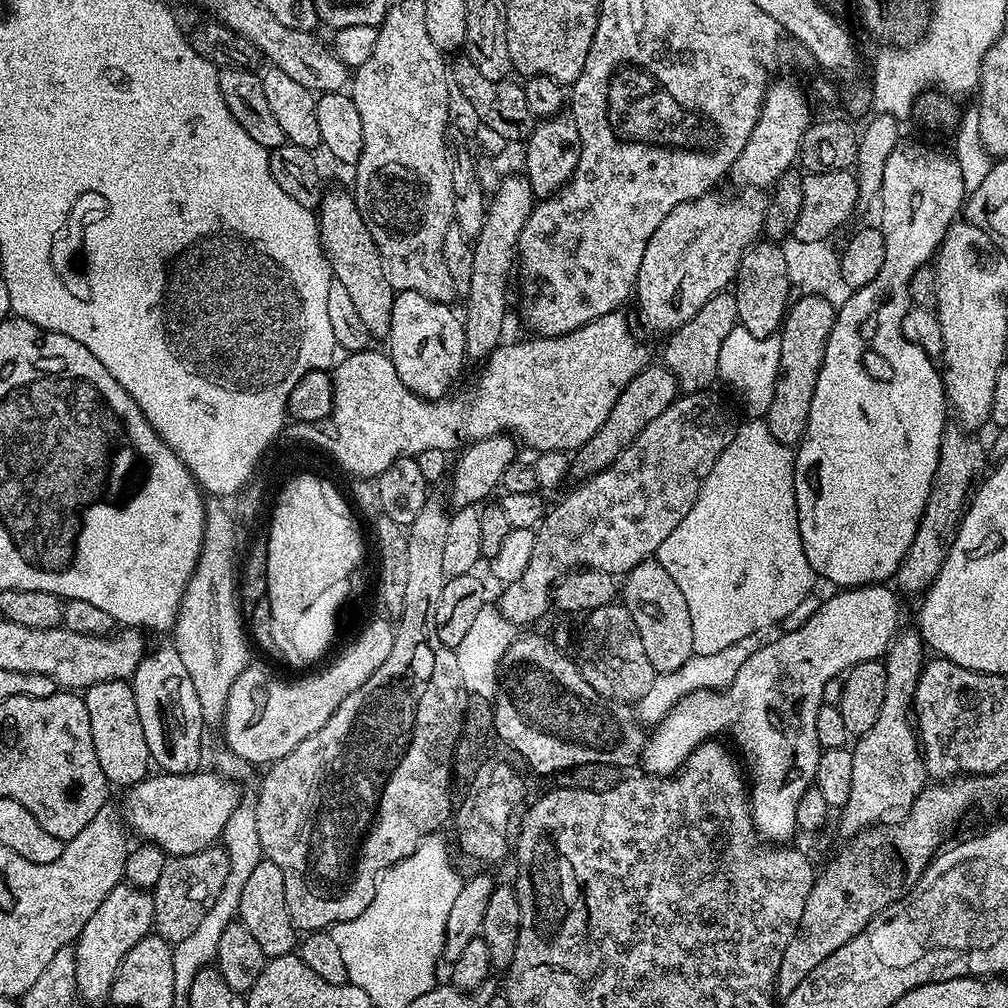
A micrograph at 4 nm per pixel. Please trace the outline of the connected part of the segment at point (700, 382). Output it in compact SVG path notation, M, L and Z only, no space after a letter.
M725 290L714 294L714 298L710 298L706 306L702 306L702 310L698 310L698 314L690 318L690 322L686 322L667 337L668 345L664 348L662 363L674 374L681 393L702 392L711 389L712 383L717 383L720 374L718 350L722 350L726 334L730 334L730 330L736 327L738 327L736 298L731 291Z

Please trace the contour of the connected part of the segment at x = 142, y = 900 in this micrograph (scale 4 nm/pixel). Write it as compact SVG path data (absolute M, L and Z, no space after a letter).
M121 882L106 894L106 902L98 906L94 918L82 926L80 936L74 942L76 958L74 960L74 976L79 999L85 1005L100 1004L112 995L114 978L118 974L118 966L122 966L122 958L144 936L154 928L154 898L151 891L136 888L133 884Z

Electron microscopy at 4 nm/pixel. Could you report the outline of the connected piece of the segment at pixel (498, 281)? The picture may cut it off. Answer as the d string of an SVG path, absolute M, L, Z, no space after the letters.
M523 174L508 176L494 189L496 197L486 204L484 225L474 241L474 267L470 274L470 290L466 293L468 309L462 312L464 354L469 361L483 362L500 347L504 336L504 319L508 316L508 275L518 256L520 231L526 226L534 207L532 187Z

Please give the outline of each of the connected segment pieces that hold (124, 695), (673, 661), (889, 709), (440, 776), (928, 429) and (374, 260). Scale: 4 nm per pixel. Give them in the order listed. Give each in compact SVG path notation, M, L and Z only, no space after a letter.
M107 680L83 689L86 714L90 714L90 735L94 738L94 754L98 754L98 766L106 774L109 785L116 784L127 790L150 775L150 757L146 746L146 734L142 734L142 718L138 718L138 702L134 702L134 690L128 680Z
M655 558L644 560L623 577L622 603L630 610L634 626L638 626L638 638L642 638L646 658L650 658L650 666L654 666L657 673L676 671L694 655L690 606L686 606L686 598L682 595L682 590L678 590L678 582L666 574L664 567Z
M901 631L893 636L882 663L886 670L886 698L882 698L882 711L878 722L855 741L851 749L852 770L850 794L839 813L840 832L847 838L855 838L861 832L879 825L895 808L912 807L916 795L926 787L924 754L914 727L912 699L918 686L918 678L926 663L926 645L919 631Z
M429 498L426 506L422 506L418 518L414 518L414 522L407 529L408 545L410 546L408 584L405 598L402 601L402 614L394 624L396 634L394 646L390 646L390 655L386 658L386 662L382 662L382 666L378 666L378 670L374 670L374 674L370 674L370 678L366 682L362 682L362 686L358 690L354 690L354 694L350 694L350 698L346 698L342 702L342 706L338 706L338 710L334 710L334 714L330 714L330 718L326 718L324 725L318 730L314 730L314 734L310 734L310 738L298 742L298 746L294 746L294 750L290 750L290 754L267 765L265 772L268 773L265 774L264 781L260 784L260 793L257 794L256 800L254 799L260 851L263 859L274 862L274 866L278 866L278 870L282 870L282 878L286 882L286 906L290 910L292 924L301 933L322 932L331 929L334 924L358 918L358 914L362 914L362 910L366 910L366 906L370 906L372 891L376 888L376 881L380 873L391 864L396 864L402 858L414 854L418 845L429 836L439 833L440 827L447 820L449 823L450 817L453 815L454 800L452 804L452 796L448 791L452 786L454 787L453 757L456 744L459 742L460 731L463 728L464 711L469 693L462 684L462 673L458 668L456 653L453 649L447 648L442 642L442 638L438 638L438 626L436 625L438 598L442 598L446 579L442 574L442 553L444 553L446 543L446 526L450 512L446 504L445 508L442 501Z
M886 265L878 270L878 278L866 286L855 289L844 305L839 305L836 321L830 330L830 338L826 342L826 354L822 358L822 370L818 370L818 386L814 386L814 402L810 402L810 418L801 438L796 453L796 469L794 470L794 494L798 510L798 530L802 534L802 546L806 550L806 558L821 581L829 580L837 584L837 589L863 588L866 584L884 584L895 577L898 566L910 550L910 542L914 542L914 534L918 530L918 522L926 510L926 498L930 498L930 486L934 480L934 470L938 466L938 454L942 434L946 427L944 419L950 416L950 405L944 394L944 377L941 369L934 365L933 357L927 356L914 342L904 337L903 322L910 307L908 284L900 284L892 280L892 270Z
M340 188L333 192L332 189L325 191L318 209L318 227L320 245L332 267L333 277L342 282L342 286L350 293L352 305L361 316L369 337L387 337L396 293L382 271L378 246L374 246L374 238L370 238L370 230L366 230L366 222L358 210L355 195L351 191L343 192Z

